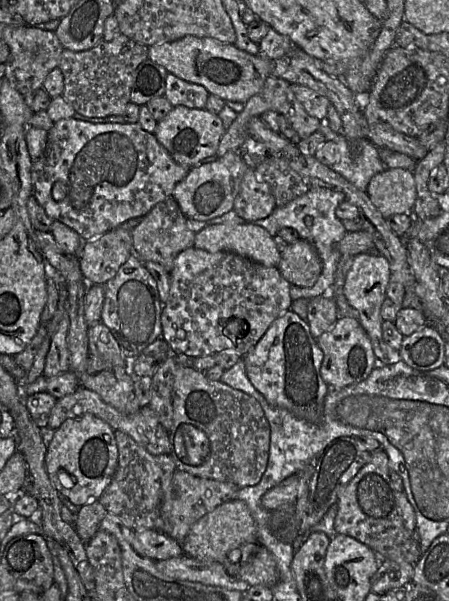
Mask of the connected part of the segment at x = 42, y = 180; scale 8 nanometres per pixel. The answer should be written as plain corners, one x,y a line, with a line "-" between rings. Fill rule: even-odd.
74,117
61,119
54,123
48,131
46,148
42,155
33,162
31,169
32,194
37,202
45,209
46,214
53,220
58,220
76,231
83,240
91,240
110,230
116,229
126,221
136,217
146,216
151,209
166,198
172,196
177,183
183,180
192,167
187,167
176,162
169,152
159,143
156,136
137,123
89,123
77,120
-
55,182
62,182
66,186
66,196
61,201
56,201
52,197
52,187

